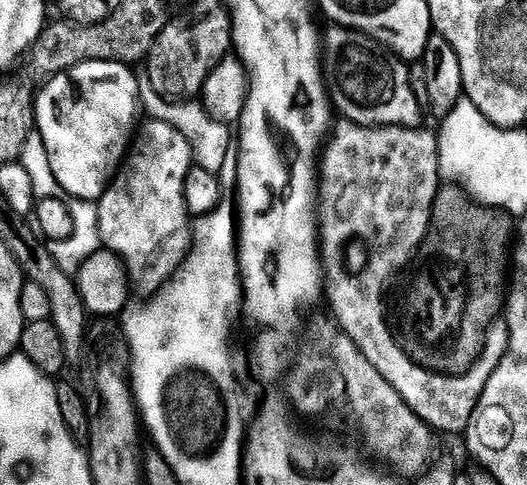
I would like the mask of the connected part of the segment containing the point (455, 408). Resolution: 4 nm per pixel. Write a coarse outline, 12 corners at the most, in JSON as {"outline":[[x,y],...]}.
{"outline":[[496,318],[466,374],[412,366],[400,395],[434,432],[464,434],[507,354]]}

